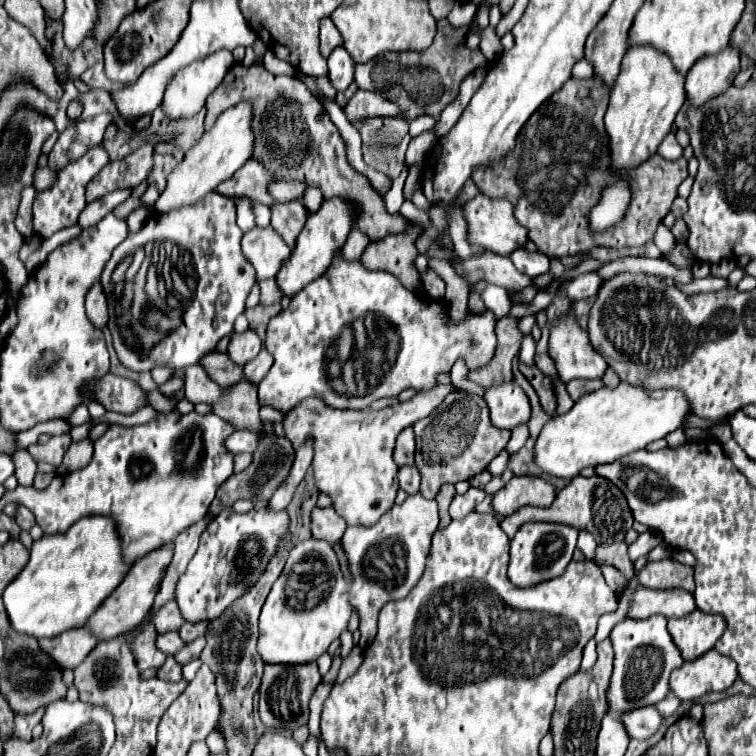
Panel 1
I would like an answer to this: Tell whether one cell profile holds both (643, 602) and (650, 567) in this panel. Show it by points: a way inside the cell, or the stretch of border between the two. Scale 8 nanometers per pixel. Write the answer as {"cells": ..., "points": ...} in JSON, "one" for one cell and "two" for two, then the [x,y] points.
{"cells":"two","points":[[641,586],[657,590],[682,588],[684,589],[684,591],[689,591],[693,593]]}

